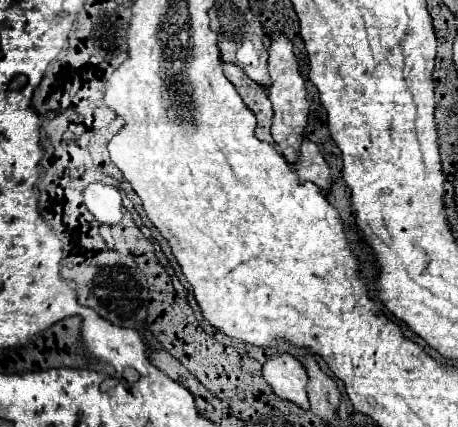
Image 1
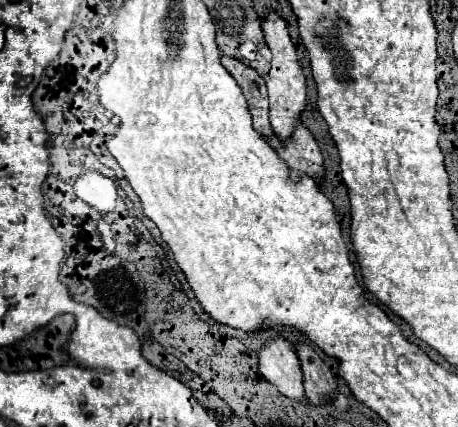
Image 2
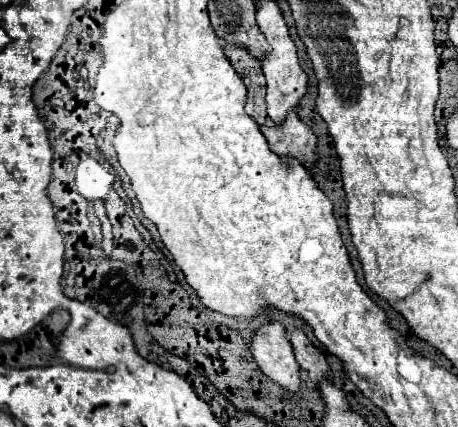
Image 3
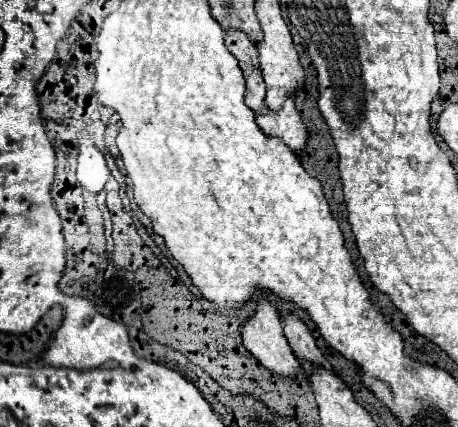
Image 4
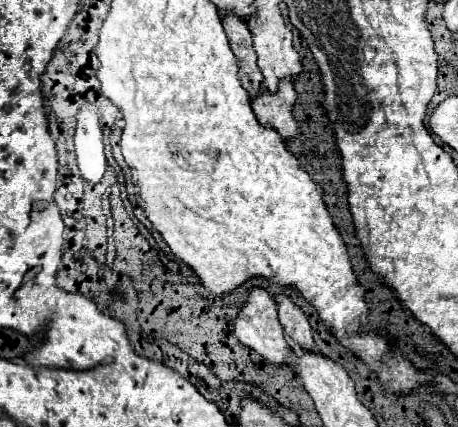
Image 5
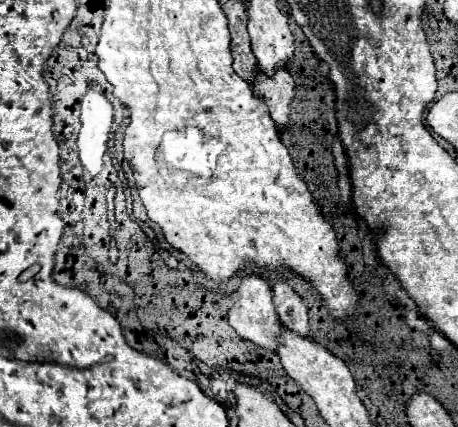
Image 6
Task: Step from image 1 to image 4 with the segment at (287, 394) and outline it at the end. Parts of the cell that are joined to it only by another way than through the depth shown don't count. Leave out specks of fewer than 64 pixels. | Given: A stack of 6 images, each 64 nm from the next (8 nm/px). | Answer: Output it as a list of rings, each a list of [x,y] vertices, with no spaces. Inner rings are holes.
[[[264,294],[256,300],[256,310],[242,322],[240,336],[242,336],[242,344],[248,348],[248,352],[252,352],[252,356],[256,356],[258,362],[264,364],[268,370],[272,370],[276,374],[284,374],[284,376],[296,376],[298,374],[300,360],[290,350],[290,344],[282,332],[282,322],[280,322],[278,310],[274,308],[274,304]]]

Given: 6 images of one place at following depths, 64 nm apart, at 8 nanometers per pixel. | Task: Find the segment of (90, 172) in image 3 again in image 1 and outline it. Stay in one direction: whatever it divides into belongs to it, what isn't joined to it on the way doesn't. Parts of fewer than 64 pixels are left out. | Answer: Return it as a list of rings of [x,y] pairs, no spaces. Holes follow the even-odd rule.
[[[90,182],[84,192],[84,204],[86,208],[96,216],[100,224],[116,224],[122,218],[122,196],[120,190],[102,184],[102,182]]]

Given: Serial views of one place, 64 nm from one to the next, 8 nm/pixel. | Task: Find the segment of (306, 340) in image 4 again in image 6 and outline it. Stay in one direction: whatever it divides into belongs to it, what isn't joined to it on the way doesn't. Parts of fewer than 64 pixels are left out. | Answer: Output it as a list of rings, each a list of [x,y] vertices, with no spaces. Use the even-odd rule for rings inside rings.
[[[276,280],[272,290],[280,322],[298,334],[308,334],[308,308],[288,280]]]

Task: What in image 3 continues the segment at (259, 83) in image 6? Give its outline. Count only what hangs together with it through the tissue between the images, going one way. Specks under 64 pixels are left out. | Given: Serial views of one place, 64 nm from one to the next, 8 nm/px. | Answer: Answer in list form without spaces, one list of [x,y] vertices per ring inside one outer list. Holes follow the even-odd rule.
[[[290,110],[284,118],[282,124],[272,124],[260,128],[262,134],[266,136],[268,144],[272,150],[280,156],[292,156],[306,168],[310,168],[316,160],[314,156],[314,146],[316,146],[316,136],[312,130],[298,118],[294,110]]]

